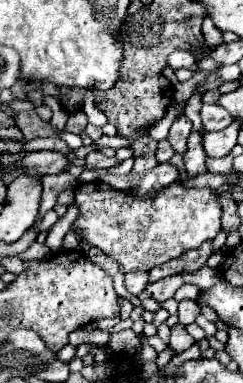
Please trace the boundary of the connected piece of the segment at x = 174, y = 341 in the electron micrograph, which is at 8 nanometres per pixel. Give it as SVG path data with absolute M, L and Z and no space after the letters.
M177 323L177 325L173 325L173 327L171 327L171 339L169 339L169 347L171 347L173 351L181 353L181 351L189 349L193 343L195 343L195 339L193 339L193 337L187 333L185 325Z

